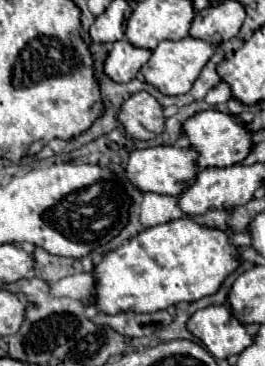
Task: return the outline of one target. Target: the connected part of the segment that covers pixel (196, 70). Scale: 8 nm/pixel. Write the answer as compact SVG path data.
M185 37L185 39L179 39L179 41L163 41L153 51L151 59L141 67L139 73L149 85L159 89L163 95L183 95L191 89L193 81L201 73L203 65L211 59L213 51L215 51L213 45L209 45L201 39L193 39L193 37Z

